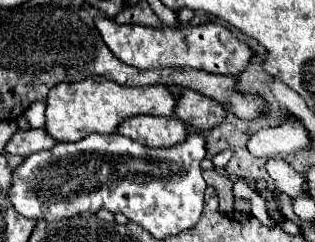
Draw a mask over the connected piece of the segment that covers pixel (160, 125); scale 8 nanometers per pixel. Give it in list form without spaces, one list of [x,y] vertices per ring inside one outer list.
[[[133,116],[127,118],[117,132],[149,148],[169,148],[187,138],[187,126],[175,116]]]

